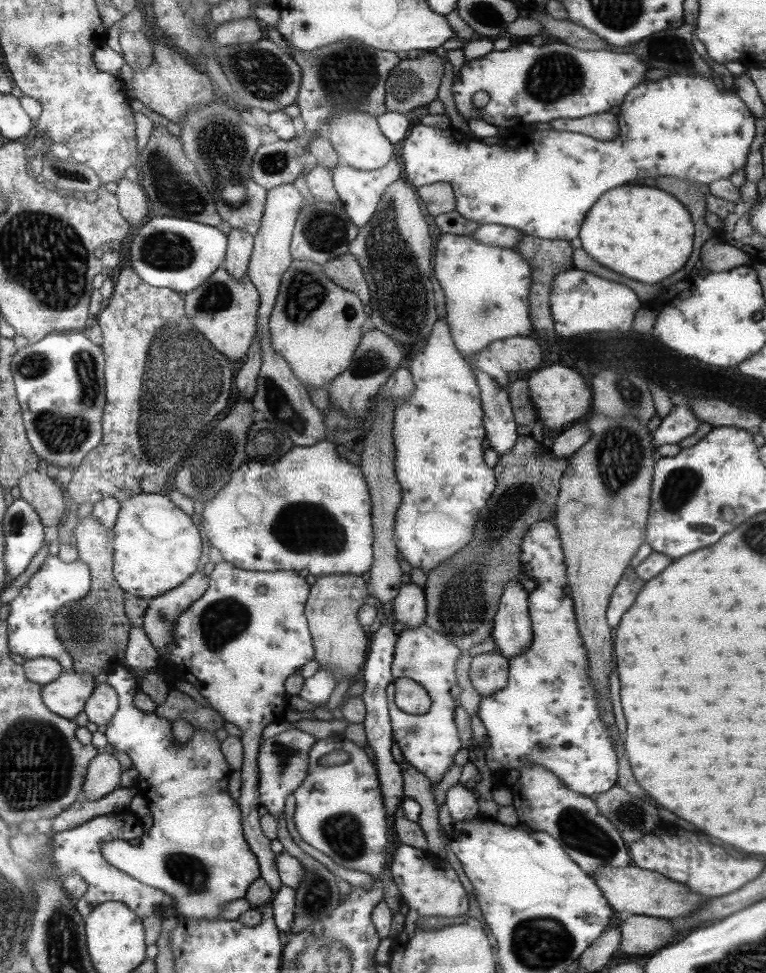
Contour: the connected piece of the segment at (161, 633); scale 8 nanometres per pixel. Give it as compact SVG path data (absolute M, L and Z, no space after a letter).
M198 571L176 589L148 600L149 608L142 627L154 648L158 650L161 660L170 662L170 657L166 655L166 648L172 640L172 630L176 620L186 608L204 595L209 584L209 576L203 571Z

